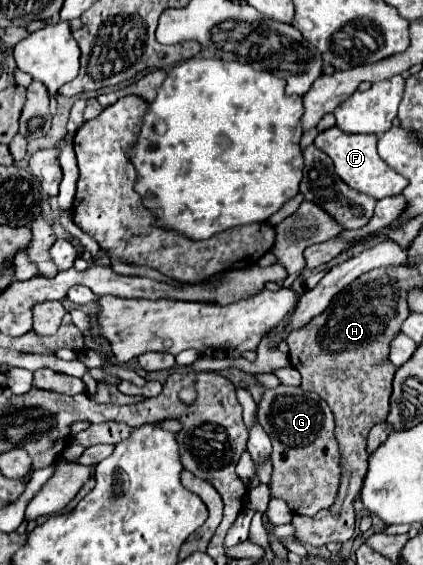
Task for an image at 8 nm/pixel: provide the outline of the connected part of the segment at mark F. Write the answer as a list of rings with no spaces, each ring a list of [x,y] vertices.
[[[330,127],[316,135],[314,145],[322,149],[334,163],[334,169],[338,177],[352,189],[366,193],[374,199],[384,199],[390,195],[400,195],[400,191],[406,187],[406,179],[398,175],[394,169],[384,165],[376,151],[376,137],[374,135],[346,135],[338,127]]]

